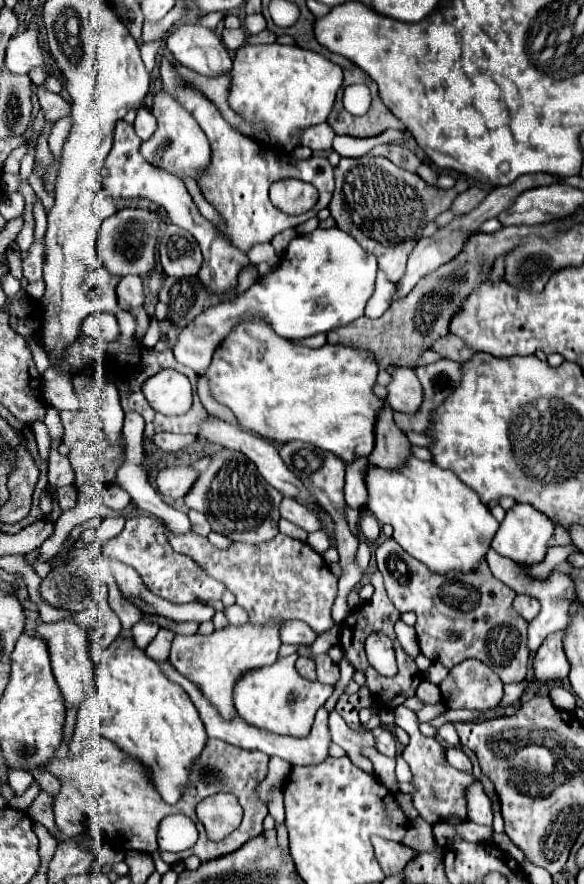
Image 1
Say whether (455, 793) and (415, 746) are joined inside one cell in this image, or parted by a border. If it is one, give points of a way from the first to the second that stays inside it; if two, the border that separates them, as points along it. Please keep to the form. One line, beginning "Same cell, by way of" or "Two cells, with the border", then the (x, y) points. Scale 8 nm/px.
Same cell, by way of (449, 796), (424, 770)

